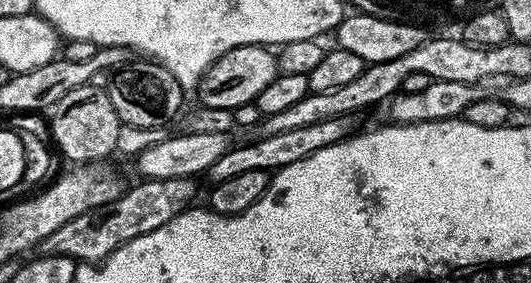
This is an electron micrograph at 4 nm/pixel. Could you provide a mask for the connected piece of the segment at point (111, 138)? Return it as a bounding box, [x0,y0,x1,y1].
[47,84,122,167]

